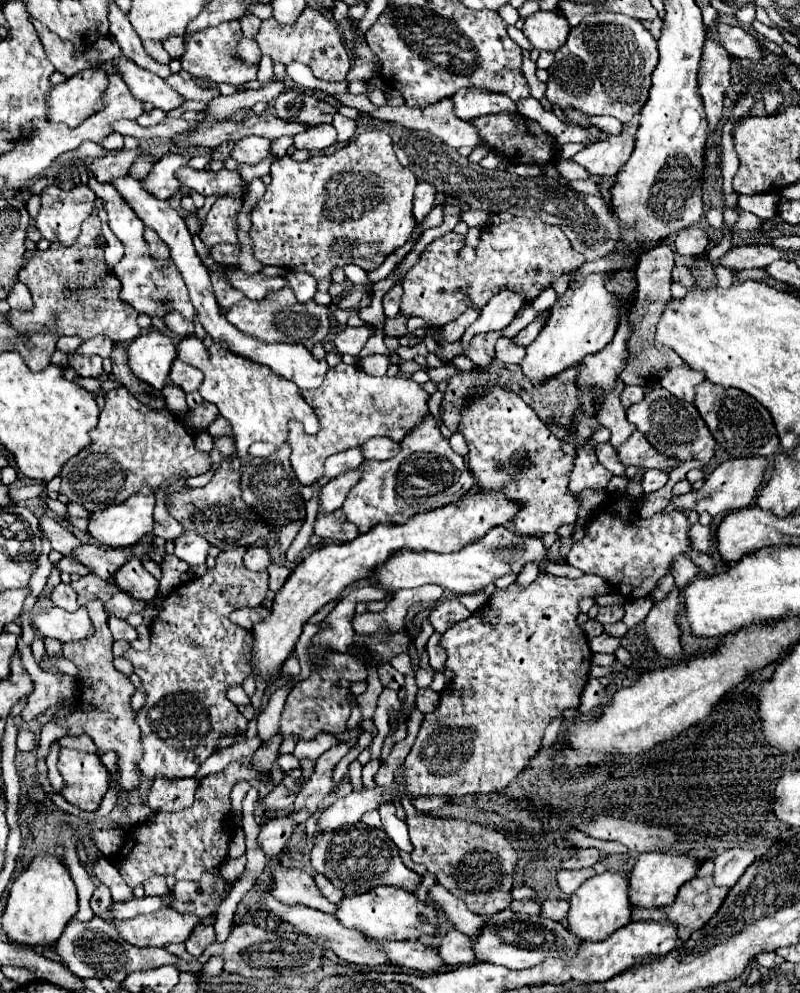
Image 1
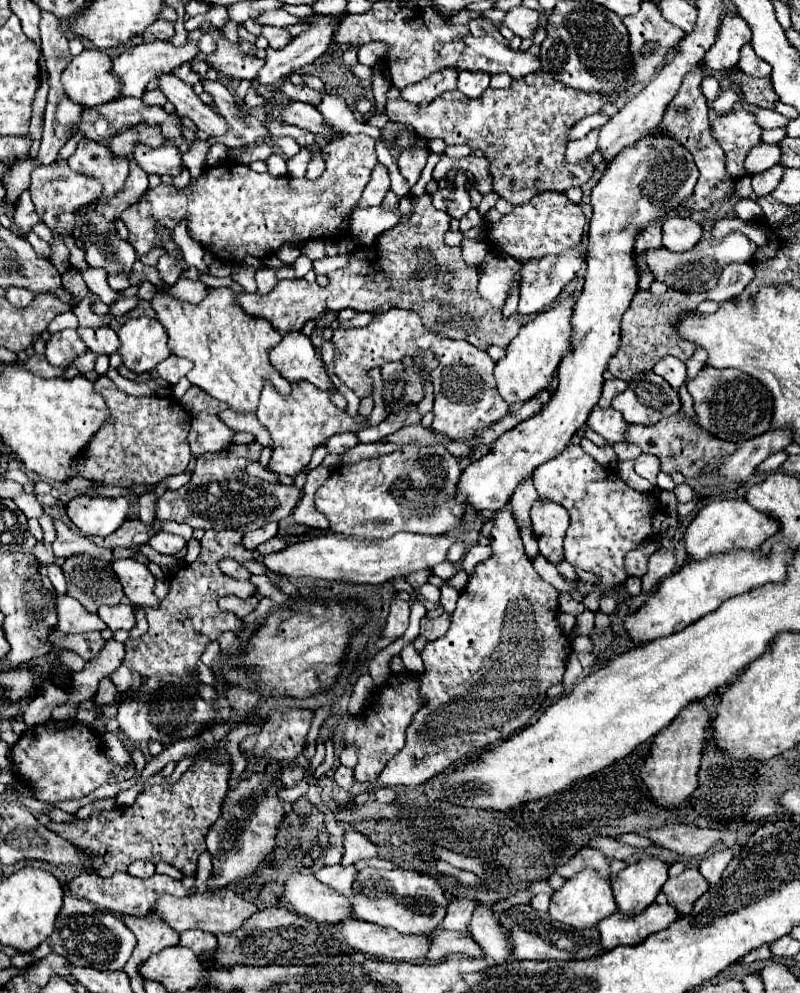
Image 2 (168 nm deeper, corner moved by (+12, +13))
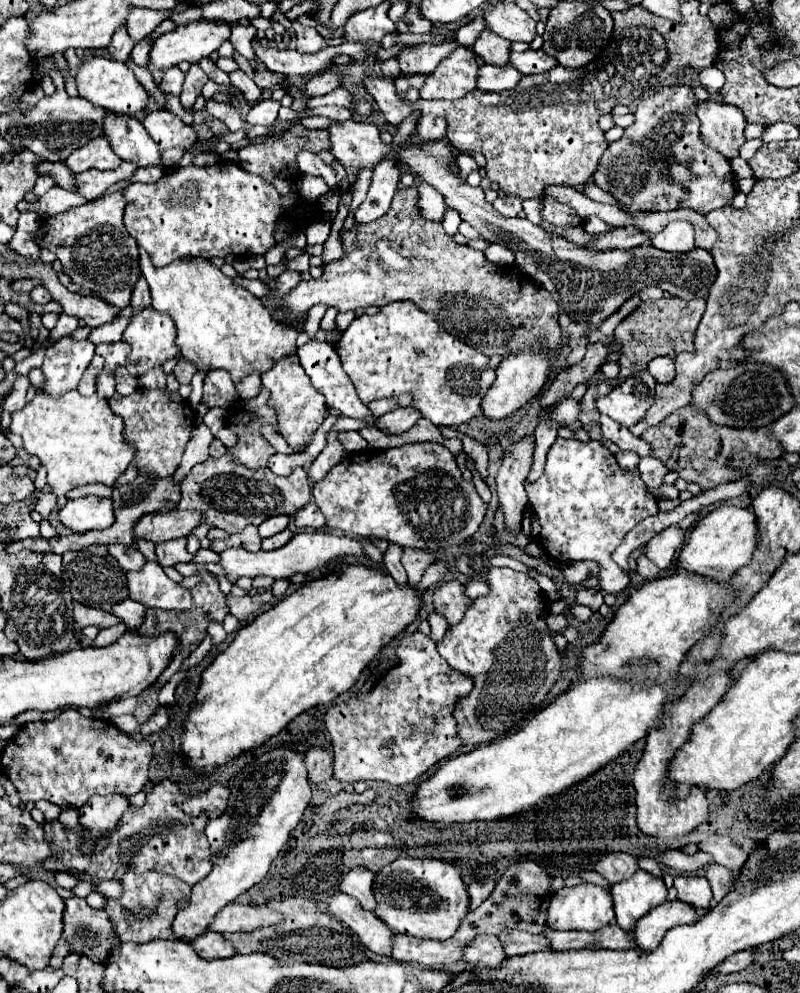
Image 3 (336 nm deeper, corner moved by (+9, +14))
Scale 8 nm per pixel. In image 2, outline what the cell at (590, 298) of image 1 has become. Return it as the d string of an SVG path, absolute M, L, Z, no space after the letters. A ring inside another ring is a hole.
M564 296L560 302L556 302L550 310L540 312L534 320L524 324L518 332L518 336L508 344L506 358L496 362L494 376L498 382L500 396L510 402L526 402L528 398L536 396L544 388L548 388L558 362L564 354L572 350L572 312L574 312L574 296Z

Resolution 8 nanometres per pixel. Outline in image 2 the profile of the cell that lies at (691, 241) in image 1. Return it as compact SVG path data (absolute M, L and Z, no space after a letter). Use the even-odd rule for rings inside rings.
M666 218L662 224L664 246L672 252L686 252L702 238L702 224L690 218Z

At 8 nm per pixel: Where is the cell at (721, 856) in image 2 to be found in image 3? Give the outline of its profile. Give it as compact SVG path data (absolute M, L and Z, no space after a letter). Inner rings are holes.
M713 863L713 865L709 865L705 869L705 877L711 883L713 899L719 903L731 891L731 877L733 877L733 873L727 867Z

